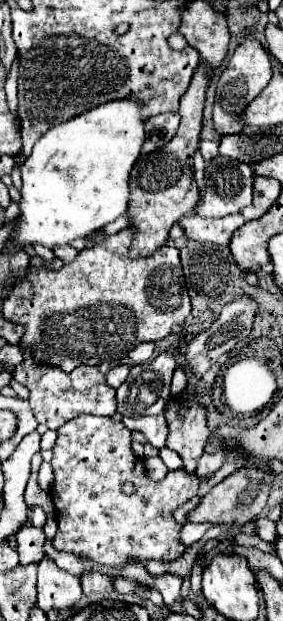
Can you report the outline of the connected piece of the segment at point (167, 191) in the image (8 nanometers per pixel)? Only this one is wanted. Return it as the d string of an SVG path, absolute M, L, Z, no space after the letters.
M199 63L199 67L193 73L191 85L181 99L181 107L179 107L181 125L177 135L159 151L141 155L139 163L135 163L135 171L131 171L129 213L133 215L131 225L137 229L129 251L131 257L147 257L153 255L159 247L163 247L169 239L169 231L175 225L175 221L185 217L185 213L189 213L199 201L199 189L193 177L193 153L199 147L201 115L203 115L207 85L209 85L207 67L205 63Z

